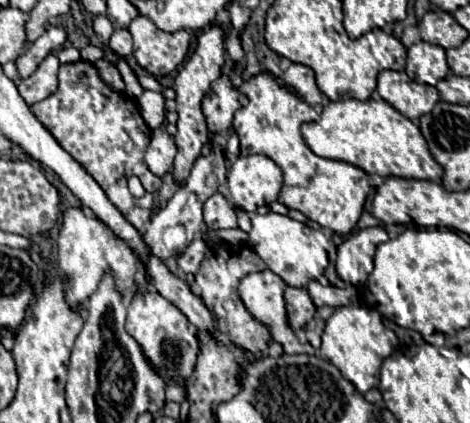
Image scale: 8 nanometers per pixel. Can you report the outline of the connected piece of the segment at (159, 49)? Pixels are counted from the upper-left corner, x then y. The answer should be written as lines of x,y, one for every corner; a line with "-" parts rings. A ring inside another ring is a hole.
137,16
129,24
129,32
133,36
133,56
155,78
177,70
189,52
189,32
163,32
145,16

